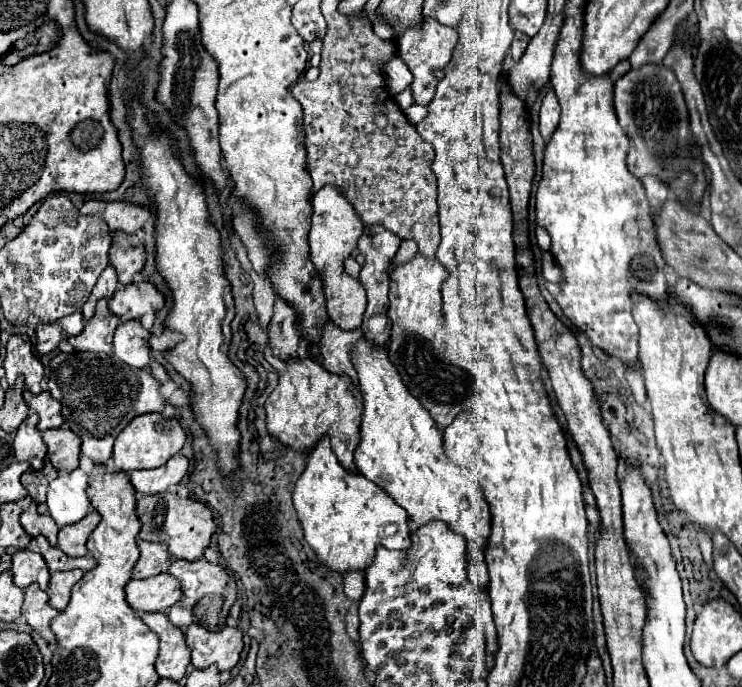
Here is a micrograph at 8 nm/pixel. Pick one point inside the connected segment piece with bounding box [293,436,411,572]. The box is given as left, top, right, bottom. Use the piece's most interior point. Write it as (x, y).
(343, 515)

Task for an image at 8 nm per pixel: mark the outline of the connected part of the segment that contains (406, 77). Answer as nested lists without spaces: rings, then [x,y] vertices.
[[[393,58],[391,62],[387,62],[387,66],[383,70],[385,70],[385,78],[387,78],[387,88],[393,96],[403,92],[413,80],[413,74],[409,72],[407,64],[403,64],[403,60],[399,60],[399,58]]]

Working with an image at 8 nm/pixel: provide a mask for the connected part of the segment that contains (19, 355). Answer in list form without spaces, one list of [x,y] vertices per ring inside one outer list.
[[[11,336],[7,342],[7,356],[3,362],[5,378],[9,386],[15,384],[15,378],[21,374],[25,376],[25,386],[29,392],[41,392],[41,378],[43,378],[43,364],[31,352],[29,336]]]

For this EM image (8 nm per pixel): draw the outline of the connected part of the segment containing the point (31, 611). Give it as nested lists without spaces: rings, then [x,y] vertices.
[[[31,584],[31,586],[25,588],[25,602],[23,602],[23,612],[21,614],[25,616],[27,624],[35,632],[39,632],[49,646],[55,644],[55,636],[49,630],[49,624],[59,614],[59,610],[49,606],[49,594],[43,592],[37,584]]]

